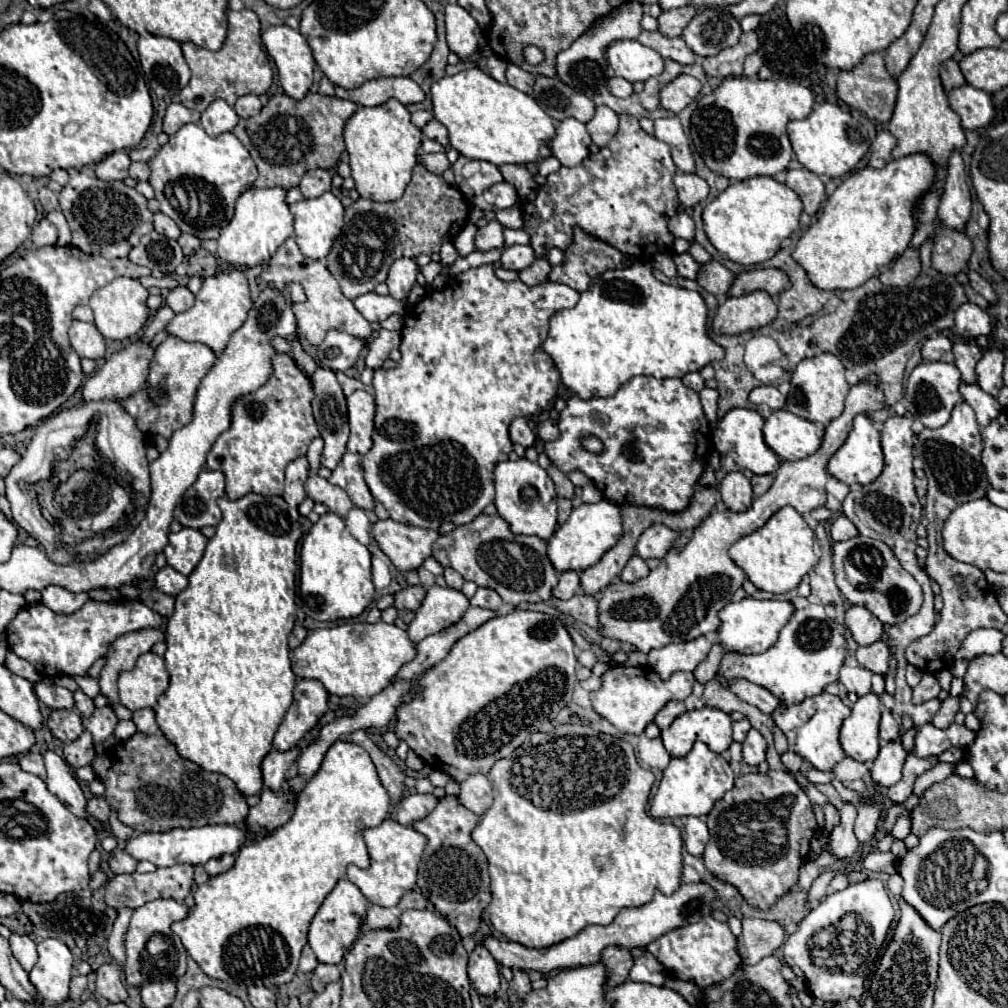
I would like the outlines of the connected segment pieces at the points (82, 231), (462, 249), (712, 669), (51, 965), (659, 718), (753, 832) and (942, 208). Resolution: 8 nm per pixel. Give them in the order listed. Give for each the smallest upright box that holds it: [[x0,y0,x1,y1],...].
[[58,170,154,258],[454,224,476,256],[694,642,724,684],[30,938,72,1004],[654,702,688,728],[702,770,818,910],[938,152,972,232]]

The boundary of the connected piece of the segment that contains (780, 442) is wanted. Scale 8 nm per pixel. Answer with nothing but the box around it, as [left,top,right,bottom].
[764,410,824,460]

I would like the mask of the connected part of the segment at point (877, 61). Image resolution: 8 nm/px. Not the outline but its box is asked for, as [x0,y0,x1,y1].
[836,52,898,122]

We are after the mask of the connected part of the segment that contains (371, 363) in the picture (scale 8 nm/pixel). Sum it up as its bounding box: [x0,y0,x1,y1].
[366,330,400,370]

